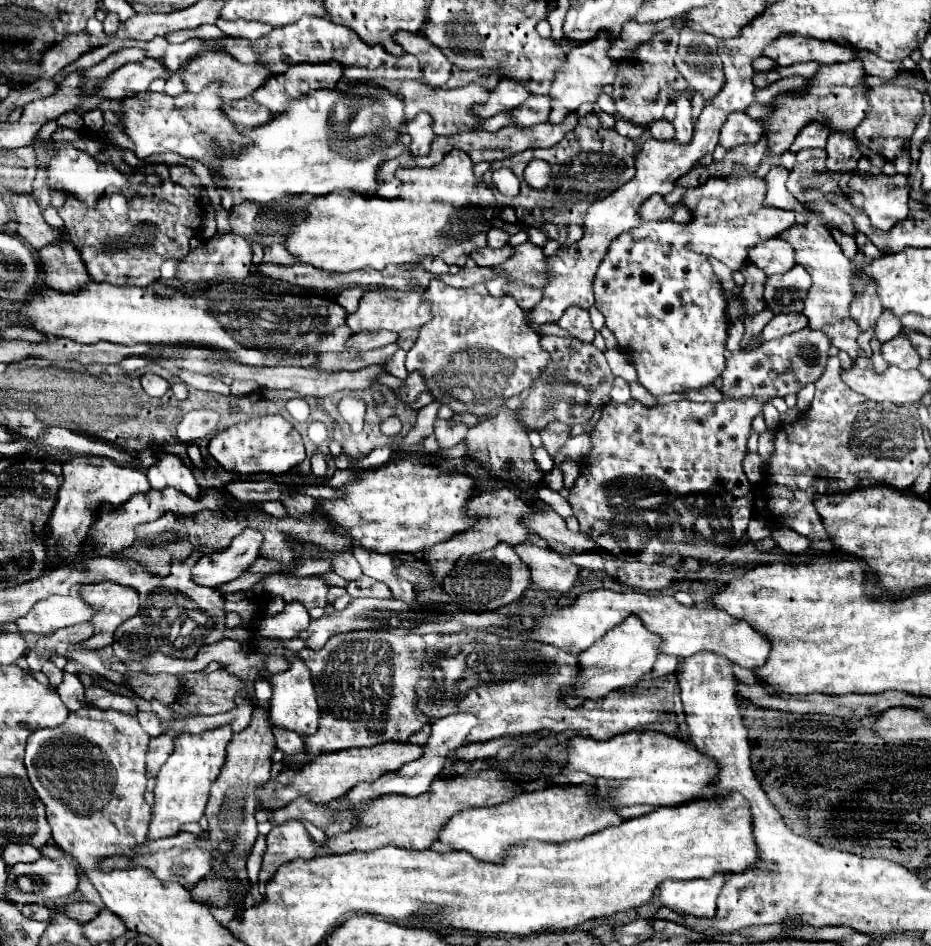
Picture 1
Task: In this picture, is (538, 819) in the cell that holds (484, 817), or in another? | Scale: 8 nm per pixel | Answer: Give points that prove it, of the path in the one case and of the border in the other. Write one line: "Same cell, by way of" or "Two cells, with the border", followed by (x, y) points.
Same cell, by way of (511, 822)

